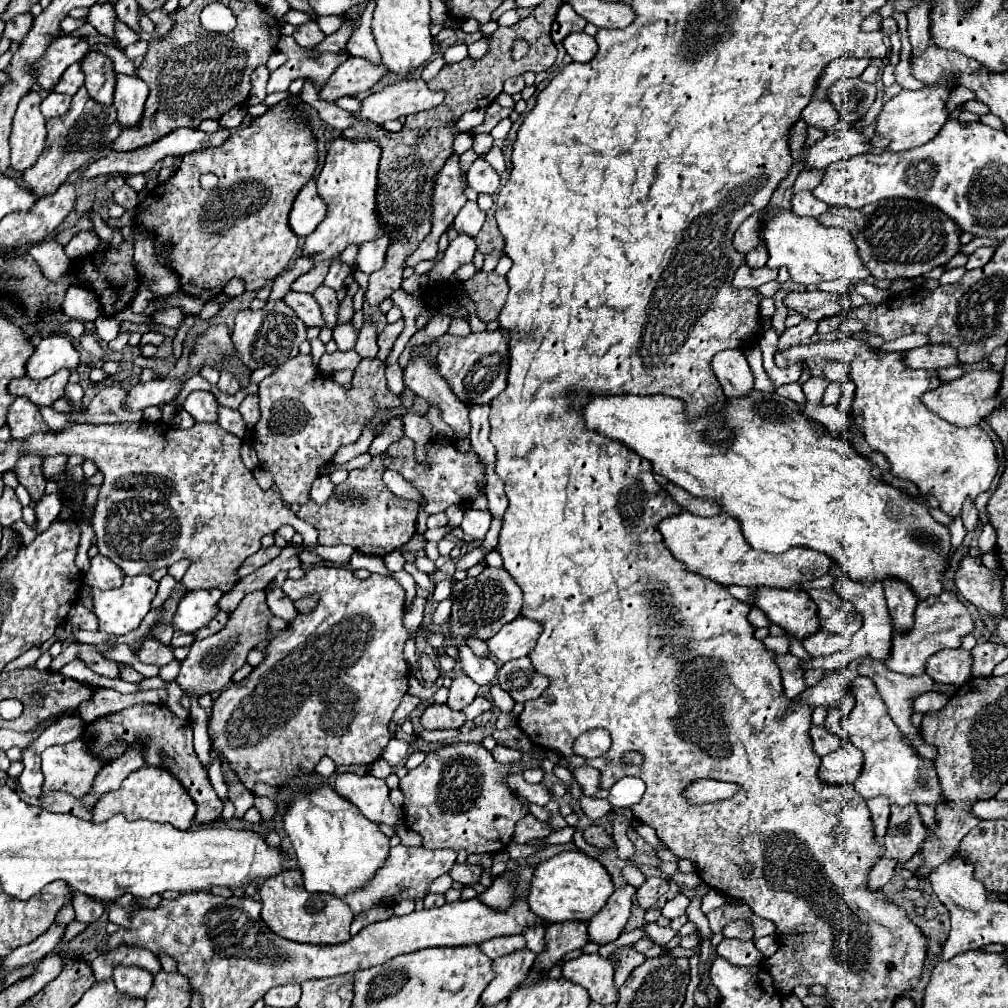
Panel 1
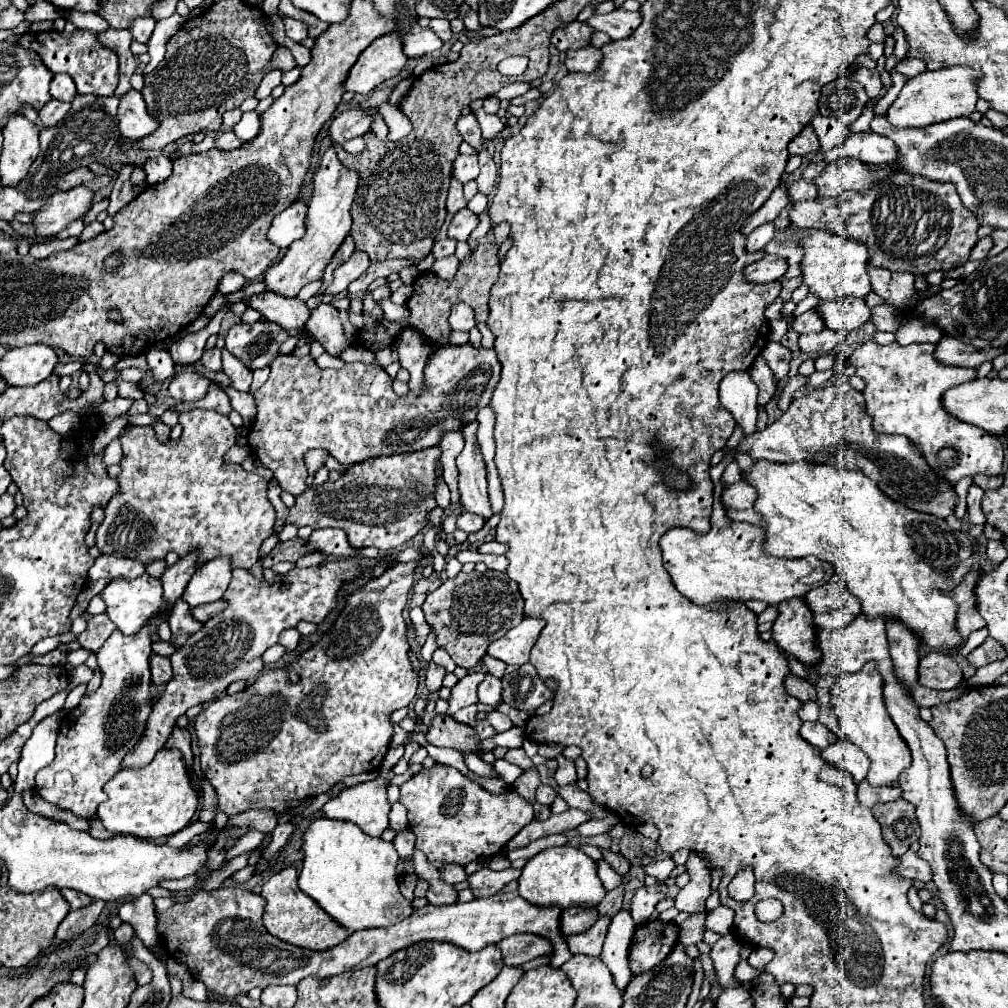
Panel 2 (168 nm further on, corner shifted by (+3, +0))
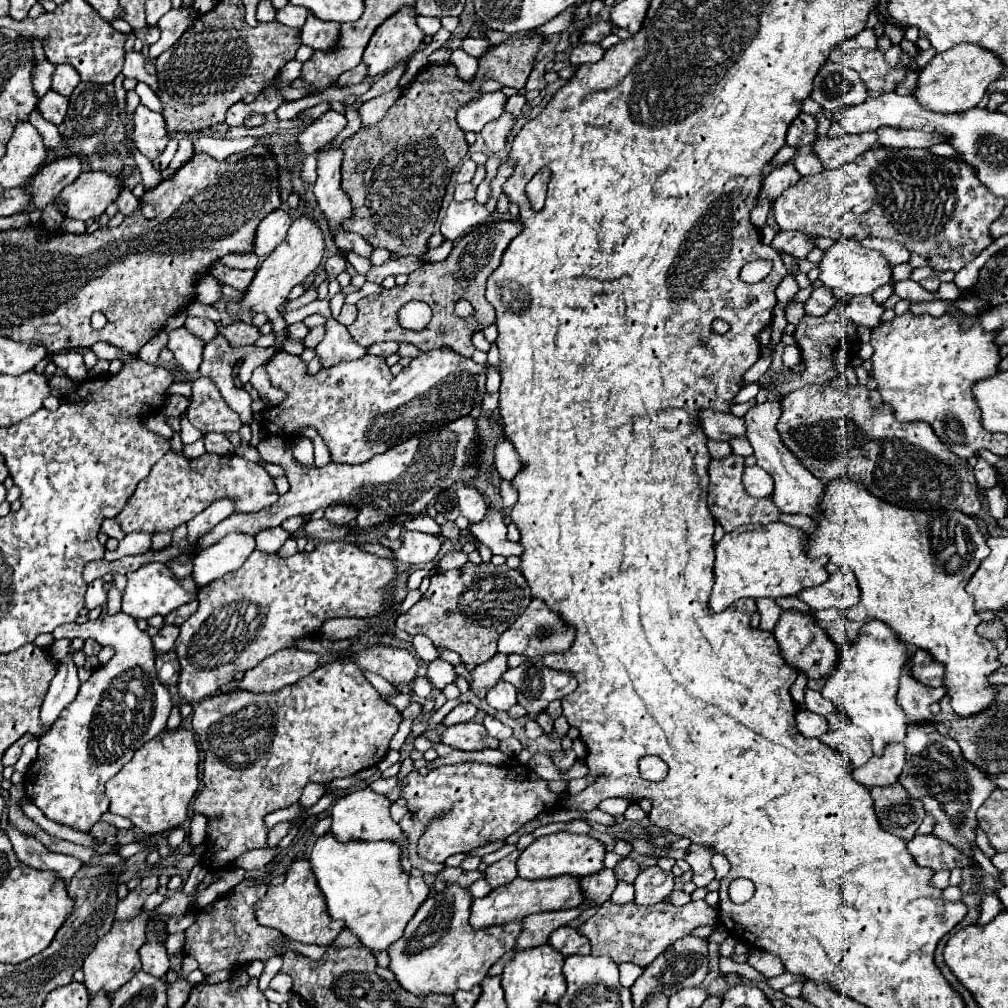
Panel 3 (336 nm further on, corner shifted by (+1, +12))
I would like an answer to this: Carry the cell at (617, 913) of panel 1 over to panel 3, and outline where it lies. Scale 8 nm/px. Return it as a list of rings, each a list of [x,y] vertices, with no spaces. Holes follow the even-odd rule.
[[[563,926],[555,930],[549,938],[549,944],[557,948],[563,956],[573,956],[573,954],[591,954],[591,944],[585,936],[579,936],[579,932],[571,926]]]

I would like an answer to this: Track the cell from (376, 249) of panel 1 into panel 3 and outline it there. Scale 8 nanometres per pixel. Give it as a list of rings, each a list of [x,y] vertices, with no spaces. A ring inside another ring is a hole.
[[[335,254],[335,256],[331,256],[331,258],[327,258],[325,260],[325,272],[329,274],[329,276],[337,276],[339,272],[343,272],[347,268],[347,260],[345,260],[345,256],[343,254]]]

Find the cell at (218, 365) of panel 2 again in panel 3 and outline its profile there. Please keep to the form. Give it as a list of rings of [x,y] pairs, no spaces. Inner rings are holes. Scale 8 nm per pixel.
[[[187,318],[185,328],[191,330],[195,336],[199,336],[205,342],[215,338],[215,334],[217,334],[217,326],[209,318]]]

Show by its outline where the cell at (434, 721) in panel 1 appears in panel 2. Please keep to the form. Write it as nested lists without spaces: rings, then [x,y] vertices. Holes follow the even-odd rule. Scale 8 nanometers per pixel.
[[[437,714],[431,720],[425,738],[433,746],[455,748],[455,750],[459,750],[463,754],[477,752],[477,744],[479,744],[473,728],[465,726],[463,722],[453,720],[449,714]]]

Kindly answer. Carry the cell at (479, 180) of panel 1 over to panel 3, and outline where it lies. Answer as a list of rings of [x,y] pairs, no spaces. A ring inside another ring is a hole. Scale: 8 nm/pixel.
[[[505,112],[499,120],[493,120],[493,122],[489,122],[489,124],[483,128],[481,136],[483,136],[483,140],[485,140],[485,144],[487,144],[487,148],[489,148],[491,152],[499,152],[499,150],[505,148],[507,138],[509,138],[513,126],[515,126],[515,120],[517,120],[517,118],[515,118],[513,114]]]

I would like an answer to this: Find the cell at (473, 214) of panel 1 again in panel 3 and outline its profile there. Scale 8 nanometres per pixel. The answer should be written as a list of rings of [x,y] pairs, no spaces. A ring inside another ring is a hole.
[[[475,200],[451,202],[441,224],[441,234],[445,240],[457,240],[465,236],[469,230],[473,230],[475,226],[483,224],[489,216],[491,212]]]

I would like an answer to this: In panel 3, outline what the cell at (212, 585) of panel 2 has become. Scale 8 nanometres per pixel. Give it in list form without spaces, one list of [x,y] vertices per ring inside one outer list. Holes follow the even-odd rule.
[[[227,534],[221,542],[205,548],[193,558],[193,578],[199,586],[235,572],[243,566],[249,554],[255,550],[255,536],[251,534]]]

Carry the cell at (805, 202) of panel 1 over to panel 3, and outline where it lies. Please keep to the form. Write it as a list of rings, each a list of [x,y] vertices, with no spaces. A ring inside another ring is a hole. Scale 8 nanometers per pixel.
[[[801,152],[801,154],[797,154],[797,158],[793,162],[795,162],[795,168],[801,176],[817,174],[823,170],[823,164],[819,162],[819,158],[813,152]]]

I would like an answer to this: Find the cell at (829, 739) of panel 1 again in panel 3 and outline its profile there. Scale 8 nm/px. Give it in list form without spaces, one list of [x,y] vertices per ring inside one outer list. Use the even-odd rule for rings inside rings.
[[[799,710],[795,714],[795,726],[807,738],[819,738],[821,734],[827,732],[827,720],[809,710]]]

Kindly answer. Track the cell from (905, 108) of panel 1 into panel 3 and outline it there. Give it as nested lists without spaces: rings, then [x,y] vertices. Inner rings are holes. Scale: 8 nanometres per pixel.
[[[961,44],[947,52],[937,52],[935,58],[919,72],[915,98],[921,106],[933,112],[965,112],[983,100],[989,84],[999,80],[1001,74],[1003,62],[999,62],[999,56],[975,44]]]

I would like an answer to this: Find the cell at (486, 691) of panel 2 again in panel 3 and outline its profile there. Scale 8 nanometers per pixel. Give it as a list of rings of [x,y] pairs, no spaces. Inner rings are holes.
[[[499,682],[487,692],[485,700],[495,710],[509,710],[513,704],[517,704],[517,690],[507,682]]]

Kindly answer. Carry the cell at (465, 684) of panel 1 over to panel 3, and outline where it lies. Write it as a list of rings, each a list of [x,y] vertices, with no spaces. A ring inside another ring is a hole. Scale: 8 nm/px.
[[[495,654],[489,662],[483,662],[479,666],[475,666],[475,670],[471,672],[471,692],[475,692],[479,698],[483,698],[483,694],[495,686],[495,682],[501,680],[501,676],[507,672],[509,664],[507,664],[507,654]]]

